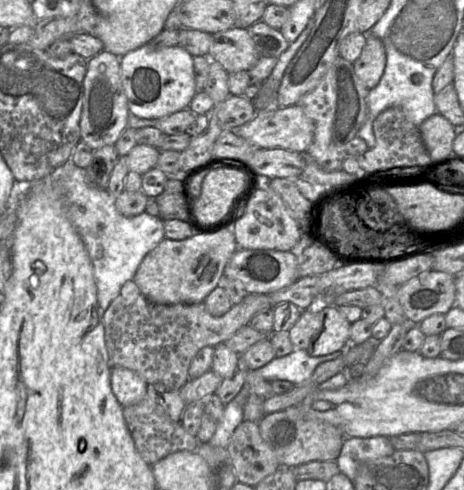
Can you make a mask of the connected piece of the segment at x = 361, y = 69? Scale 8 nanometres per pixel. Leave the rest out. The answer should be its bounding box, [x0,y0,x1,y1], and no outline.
[353,32,386,89]

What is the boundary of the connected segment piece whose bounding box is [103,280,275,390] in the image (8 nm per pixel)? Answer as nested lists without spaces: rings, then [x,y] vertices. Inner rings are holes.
[[[133,280],[123,284],[118,296],[103,314],[105,343],[110,367],[122,367],[137,373],[147,384],[162,383],[172,390],[180,390],[189,380],[188,369],[195,355],[206,346],[225,343],[240,328],[249,325],[259,312],[275,306],[267,294],[248,293],[244,299],[222,316],[211,315],[203,302],[196,304],[162,305],[149,302]]]

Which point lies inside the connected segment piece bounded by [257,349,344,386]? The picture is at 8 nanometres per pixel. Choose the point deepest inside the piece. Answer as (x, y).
(297, 367)

